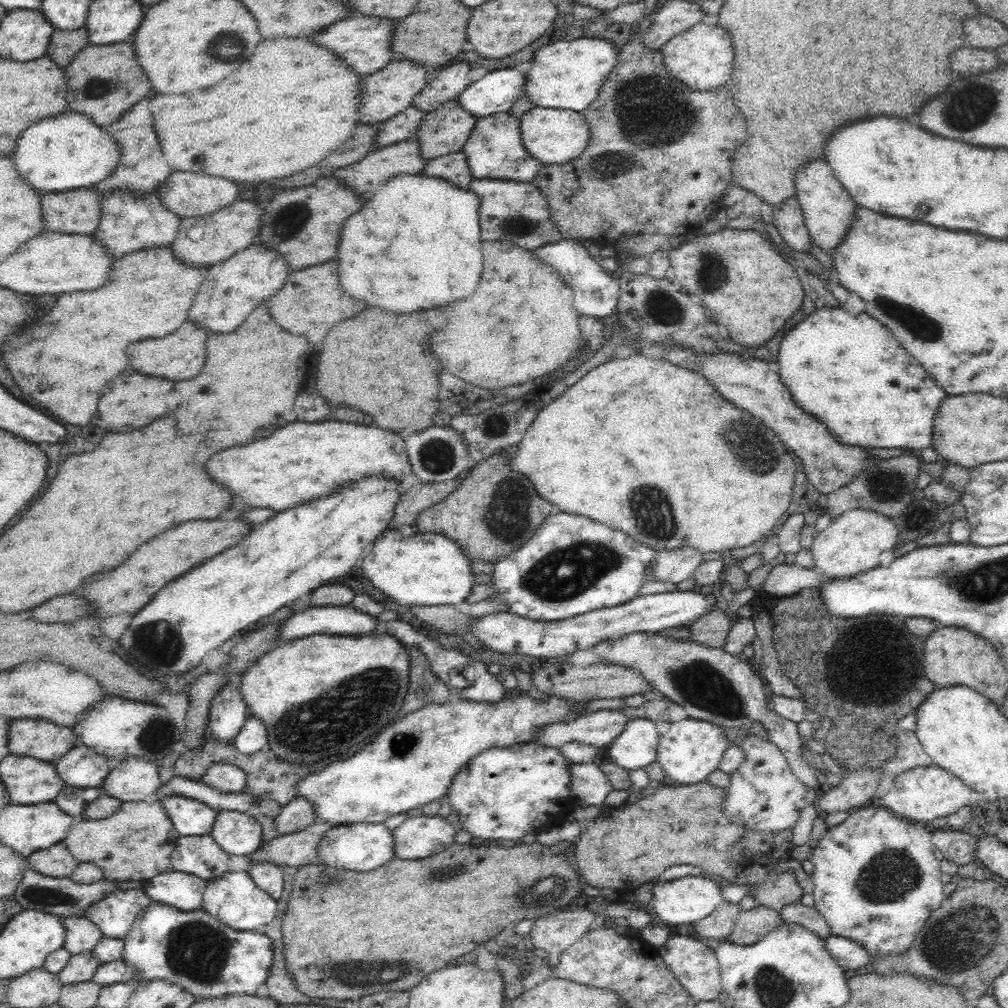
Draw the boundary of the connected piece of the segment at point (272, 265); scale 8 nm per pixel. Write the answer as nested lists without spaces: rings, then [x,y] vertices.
[[[256,240],[249,248],[210,267],[189,310],[189,320],[210,332],[232,332],[248,318],[258,302],[274,296],[286,284],[288,276],[284,258],[270,248],[264,248],[264,244]]]

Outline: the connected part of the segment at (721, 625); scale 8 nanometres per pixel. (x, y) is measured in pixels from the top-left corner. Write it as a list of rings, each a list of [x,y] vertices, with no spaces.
[[[714,606],[710,612],[700,615],[684,627],[690,631],[689,640],[706,647],[720,648],[728,636],[730,625],[724,612]]]

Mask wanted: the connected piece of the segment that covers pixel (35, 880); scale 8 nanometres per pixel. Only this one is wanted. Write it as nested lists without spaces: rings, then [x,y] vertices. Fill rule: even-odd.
[[[26,860],[24,864],[24,874],[20,876],[20,882],[16,884],[16,890],[12,892],[12,900],[16,900],[22,910],[34,910],[54,915],[58,918],[66,917],[82,917],[84,910],[94,904],[96,900],[100,900],[102,896],[106,896],[108,892],[118,892],[120,889],[116,887],[117,881],[109,881],[104,878],[102,880],[89,885],[79,885],[69,878],[56,878],[40,874]]]

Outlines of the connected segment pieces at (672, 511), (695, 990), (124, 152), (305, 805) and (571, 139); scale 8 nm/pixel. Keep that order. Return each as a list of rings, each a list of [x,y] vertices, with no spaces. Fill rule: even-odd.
[[[636,352],[625,359],[609,361],[604,366],[590,370],[568,392],[556,398],[550,406],[542,408],[524,438],[517,444],[511,467],[513,471],[527,476],[534,484],[536,492],[560,510],[572,515],[586,516],[612,530],[622,531],[655,552],[690,547],[701,553],[713,552],[717,555],[722,549],[744,548],[771,534],[780,517],[789,512],[796,472],[794,459],[790,452],[786,452],[779,436],[771,428],[766,428],[759,418],[738,408],[716,392],[706,377],[665,359],[648,360],[644,353]]]
[[[673,932],[668,942],[659,948],[659,953],[668,970],[684,985],[684,988],[697,1002],[715,1000],[720,994],[722,981],[715,949],[706,945],[702,938],[692,934]]]
[[[144,98],[136,106],[132,106],[122,115],[119,121],[107,126],[107,132],[119,142],[121,159],[115,173],[106,180],[95,184],[100,193],[116,188],[126,188],[140,197],[155,193],[157,188],[174,172],[167,160],[164,160],[159,137],[155,133],[155,125],[150,112],[150,98]]]
[[[300,796],[290,800],[288,804],[284,804],[273,820],[276,833],[279,835],[304,830],[308,828],[310,824],[316,822],[318,822],[318,820],[316,818],[316,813],[314,813],[312,803],[308,803],[308,800]]]
[[[534,107],[520,120],[520,132],[524,148],[540,160],[541,164],[566,163],[583,154],[587,149],[591,132],[587,120],[581,113],[557,108]]]

